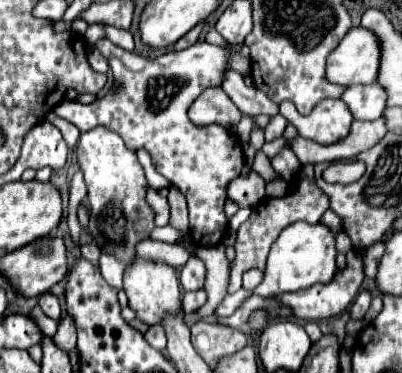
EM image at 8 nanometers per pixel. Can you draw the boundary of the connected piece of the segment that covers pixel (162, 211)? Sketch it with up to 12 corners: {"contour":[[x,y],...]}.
{"contour":[[149,188],[147,202],[155,210],[155,224],[169,224],[167,198]]}

